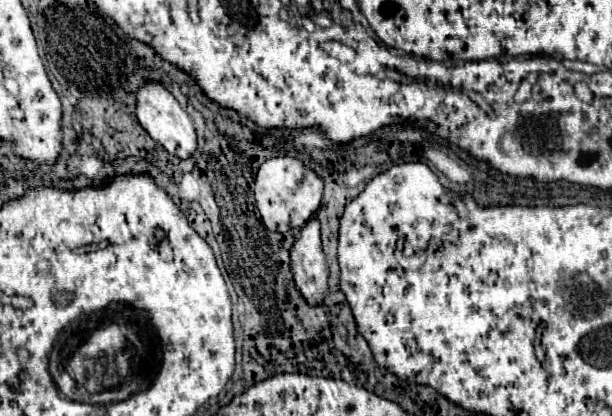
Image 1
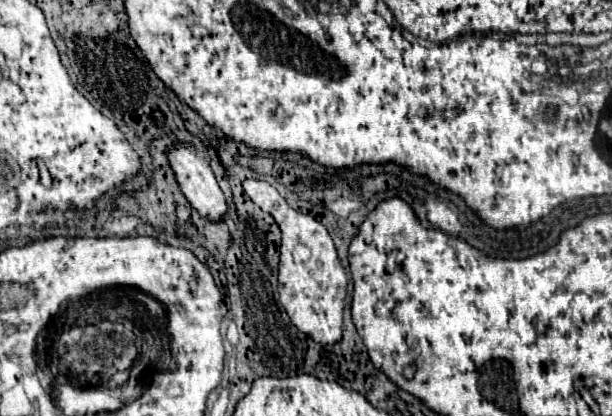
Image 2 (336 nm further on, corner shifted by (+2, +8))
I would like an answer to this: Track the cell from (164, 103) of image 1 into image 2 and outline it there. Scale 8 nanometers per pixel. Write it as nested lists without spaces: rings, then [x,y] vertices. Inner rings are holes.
[[[176,145],[170,153],[170,165],[188,203],[208,221],[218,223],[228,211],[228,201],[218,187],[210,165],[192,145]]]

